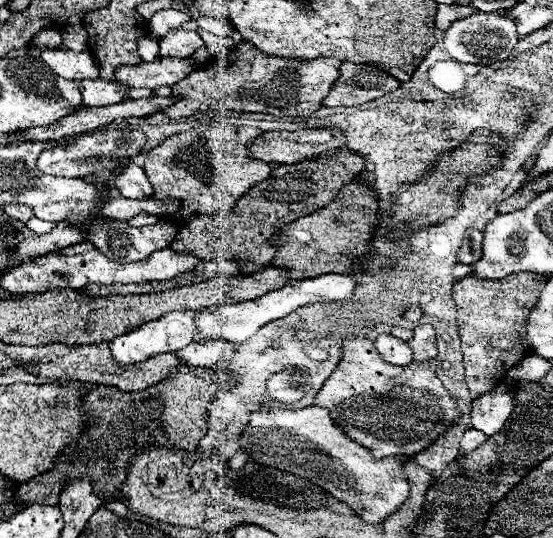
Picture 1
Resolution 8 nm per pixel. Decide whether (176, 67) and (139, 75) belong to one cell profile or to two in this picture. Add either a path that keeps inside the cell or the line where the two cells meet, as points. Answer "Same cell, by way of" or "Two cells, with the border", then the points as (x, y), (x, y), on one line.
Same cell, by way of (158, 69)

